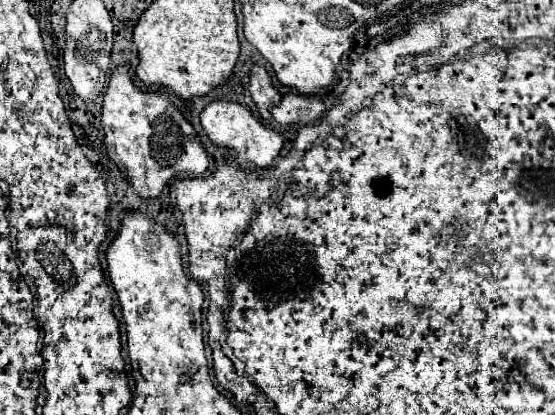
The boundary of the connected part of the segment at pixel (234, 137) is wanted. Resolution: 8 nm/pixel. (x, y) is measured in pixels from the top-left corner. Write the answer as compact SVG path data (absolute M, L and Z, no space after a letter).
M212 101L200 113L200 121L202 121L202 127L204 127L208 139L214 145L222 145L228 151L228 155L248 161L248 163L256 165L258 169L268 169L282 149L282 135L278 135L276 131L262 125L250 113L250 109L244 105L230 103L230 101Z

